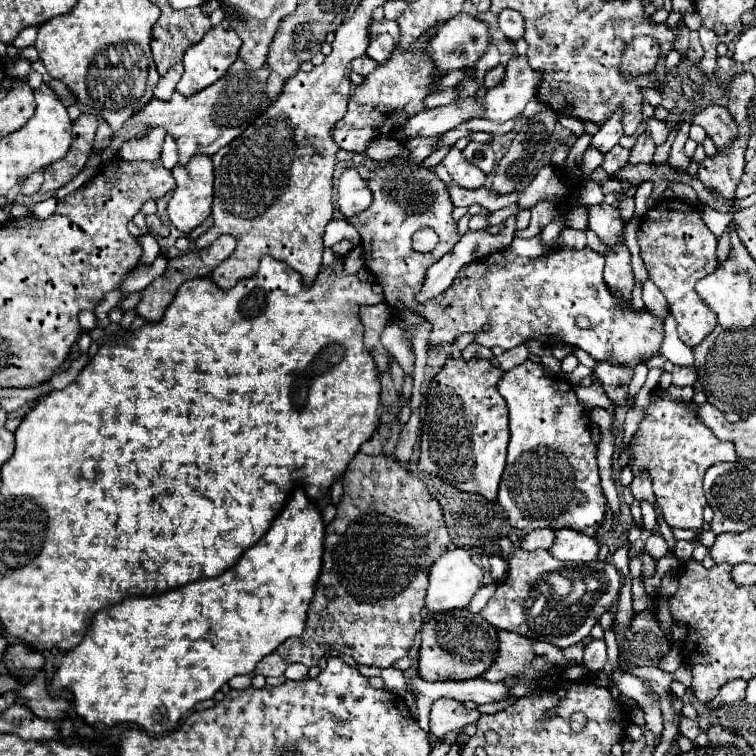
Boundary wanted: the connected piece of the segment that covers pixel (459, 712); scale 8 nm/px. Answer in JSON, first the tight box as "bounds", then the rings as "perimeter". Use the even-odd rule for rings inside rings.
{"bounds":[429,698,481,738],"perimeter":[[[439,698],[431,708],[429,732],[437,738],[443,738],[451,730],[461,730],[465,724],[477,724],[481,712],[465,708],[463,702],[453,698]]]}

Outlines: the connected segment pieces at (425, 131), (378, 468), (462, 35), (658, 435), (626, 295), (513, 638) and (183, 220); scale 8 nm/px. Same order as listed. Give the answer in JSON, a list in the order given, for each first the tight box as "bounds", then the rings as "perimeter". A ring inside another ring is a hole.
[{"bounds":[397,56,541,136],"perimeter":[[[513,56],[507,66],[505,66],[505,76],[503,80],[489,88],[485,98],[465,98],[459,102],[451,102],[447,106],[437,106],[431,110],[423,110],[421,114],[415,114],[413,118],[409,118],[409,122],[397,130],[397,134],[409,134],[409,136],[433,136],[433,134],[445,134],[449,130],[453,130],[455,126],[459,126],[461,122],[467,122],[471,118],[489,118],[493,122],[507,122],[511,118],[515,118],[525,104],[535,96],[537,92],[537,82],[541,80],[541,74],[533,72],[531,66],[527,64],[527,56]]]},{"bounds":[277,452,451,668],"perimeter":[[[359,452],[343,476],[343,498],[337,506],[335,520],[325,528],[323,544],[323,568],[307,610],[305,632],[299,638],[285,640],[277,648],[277,654],[285,664],[299,662],[307,668],[317,666],[331,650],[351,656],[357,664],[377,668],[393,666],[399,658],[407,656],[415,634],[421,630],[421,608],[429,584],[429,566],[433,566],[433,562],[451,546],[441,504],[431,496],[417,474],[399,466],[391,456],[367,456]],[[325,586],[335,588],[335,600],[325,600]]]},{"bounds":[429,12,489,72],"perimeter":[[[461,12],[439,28],[437,36],[429,44],[429,56],[433,56],[437,66],[445,72],[475,68],[489,44],[489,26],[473,14]]]},{"bounds":[629,398,735,528],"perimeter":[[[655,398],[645,408],[643,420],[631,440],[629,466],[633,476],[649,472],[657,504],[665,522],[671,528],[701,528],[703,506],[707,504],[703,494],[703,476],[717,462],[735,462],[735,446],[721,442],[701,422],[693,404],[673,402],[671,398]]]},{"bounds":[587,230,635,302],"perimeter":[[[587,230],[587,246],[605,256],[607,260],[605,262],[605,284],[609,286],[609,290],[613,290],[617,298],[629,302],[635,282],[633,282],[633,270],[631,270],[631,256],[629,256],[625,242],[619,242],[617,246],[609,248],[597,238],[597,234]]]},{"bounds":[483,630,535,682],"perimeter":[[[499,630],[499,658],[491,670],[483,676],[489,682],[501,682],[505,678],[521,676],[525,668],[535,660],[531,640],[519,634],[505,634]]]},{"bounds":[167,154,213,234],"perimeter":[[[197,154],[197,158],[191,158],[187,166],[173,166],[173,178],[177,182],[177,188],[173,192],[173,198],[167,206],[167,214],[171,224],[181,230],[183,234],[189,234],[197,226],[203,224],[203,220],[211,214],[211,202],[213,202],[213,166],[211,156]]]}]

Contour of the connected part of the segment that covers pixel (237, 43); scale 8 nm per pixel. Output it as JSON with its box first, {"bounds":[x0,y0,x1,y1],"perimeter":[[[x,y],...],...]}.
{"bounds":[177,20,243,96],"perimeter":[[[223,20],[217,26],[211,26],[211,30],[205,34],[205,38],[185,52],[185,56],[183,56],[185,72],[183,72],[181,82],[177,84],[177,92],[191,96],[191,94],[197,94],[203,88],[211,86],[213,82],[217,82],[227,72],[227,68],[237,60],[237,52],[241,48],[241,44],[243,42],[241,42],[239,34],[231,28],[231,24],[227,20]]]}

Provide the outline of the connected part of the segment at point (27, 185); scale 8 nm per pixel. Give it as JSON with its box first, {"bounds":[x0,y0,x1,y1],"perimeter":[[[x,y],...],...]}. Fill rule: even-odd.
{"bounds":[21,172,43,196],"perimeter":[[[37,172],[37,174],[31,174],[31,178],[27,176],[23,182],[21,182],[21,192],[27,194],[27,196],[33,196],[43,184],[43,172]]]}

